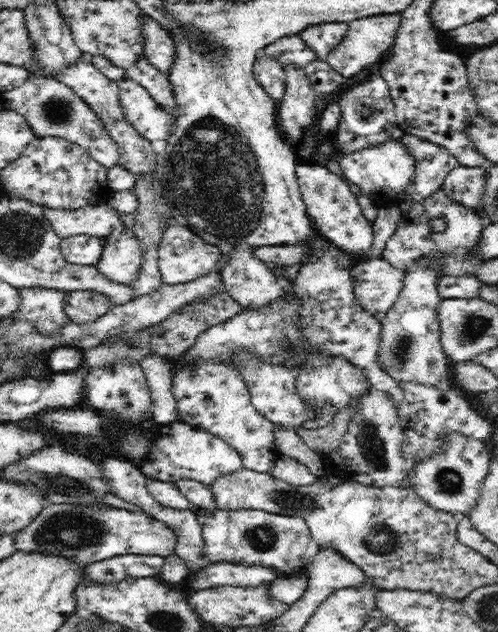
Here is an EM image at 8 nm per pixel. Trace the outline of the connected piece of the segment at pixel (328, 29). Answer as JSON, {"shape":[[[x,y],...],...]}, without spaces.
{"shape":[[[321,22],[305,26],[300,34],[309,47],[319,54],[319,60],[325,60],[326,55],[341,41],[347,28],[345,22]]]}

